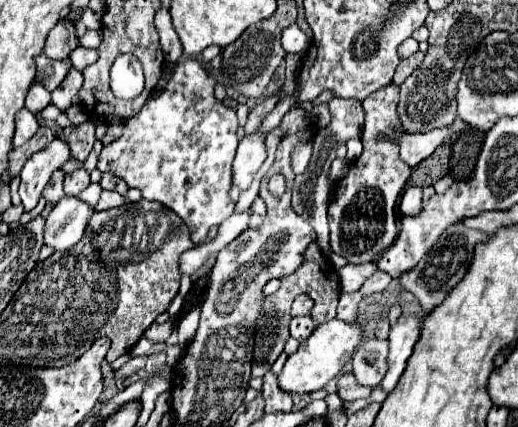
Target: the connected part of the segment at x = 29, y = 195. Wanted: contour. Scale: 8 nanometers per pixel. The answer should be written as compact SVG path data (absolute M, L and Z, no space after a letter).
M54 139L46 149L34 153L20 171L20 197L24 211L32 211L42 197L42 189L50 181L54 169L58 169L71 158L69 147L62 145L62 141Z

